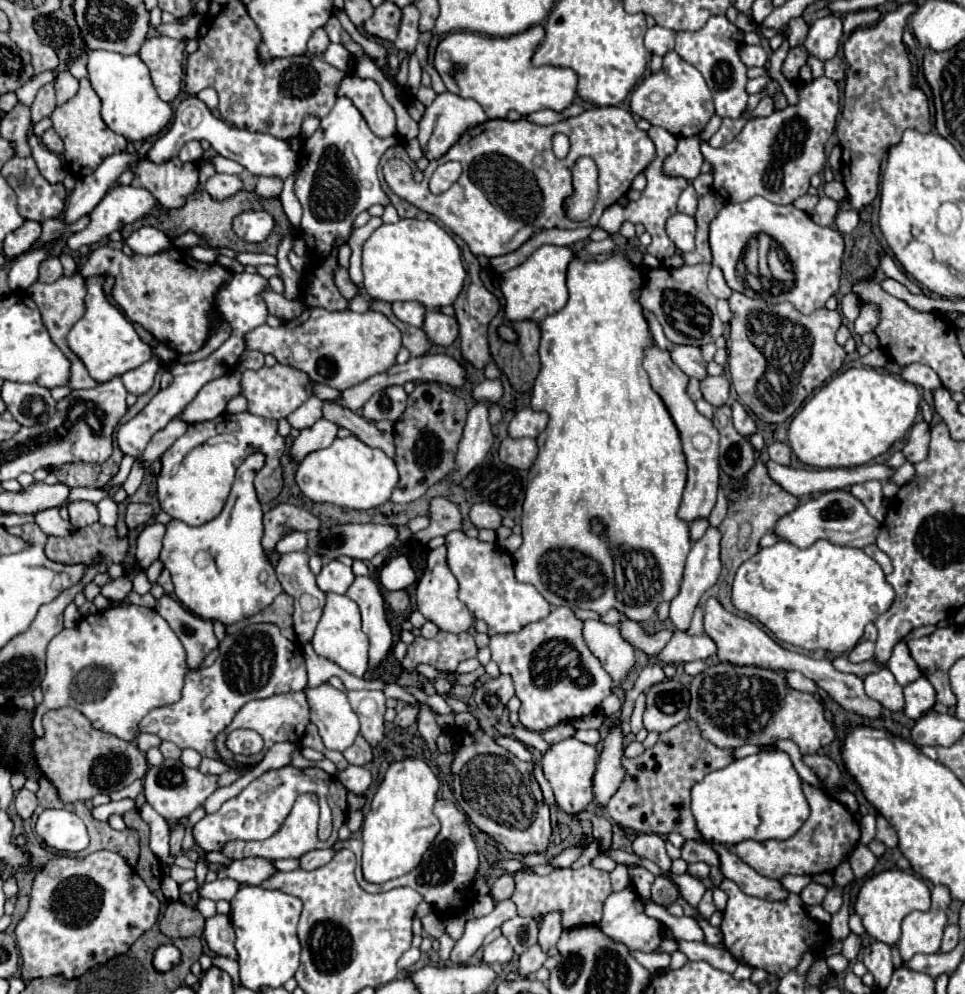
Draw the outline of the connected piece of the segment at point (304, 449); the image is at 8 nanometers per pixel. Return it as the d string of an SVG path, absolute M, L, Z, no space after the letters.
M318 420L314 426L300 430L300 436L290 446L290 458L294 462L302 462L310 452L328 448L336 438L338 426L328 420Z

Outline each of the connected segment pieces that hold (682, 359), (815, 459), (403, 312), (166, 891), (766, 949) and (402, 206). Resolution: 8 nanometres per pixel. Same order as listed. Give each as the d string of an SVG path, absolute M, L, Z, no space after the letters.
M674 346L672 360L686 376L692 376L698 380L704 380L708 376L706 362L700 354L700 348L696 348L696 346Z
M848 368L824 384L794 416L788 428L788 442L800 462L814 468L852 468L884 454L896 440L904 438L918 414L918 388L878 368Z
M394 302L392 312L398 320L418 328L424 324L424 316L426 316L426 308L420 302Z
M164 878L162 884L160 884L160 888L162 888L162 894L166 896L166 900L178 900L180 888L178 888L178 884L172 878Z
M722 880L718 888L728 894L728 906L724 910L724 920L720 926L724 934L724 946L740 964L762 968L782 978L800 964L806 952L820 956L832 942L828 924L824 926L814 920L800 904L798 894L788 894L788 898L784 900L754 898L744 894L732 880Z
M386 190L386 194L390 196L390 200L392 200L392 206L398 210L398 214L400 214L400 218L418 218L418 220L434 220L434 216L432 214L428 214L428 212L422 212L420 208L416 208L414 204L410 204L410 202L406 202L404 198L400 198L400 196L396 196L392 190Z

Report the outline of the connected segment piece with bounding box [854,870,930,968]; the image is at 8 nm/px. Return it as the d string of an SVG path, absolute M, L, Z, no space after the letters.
M884 870L872 878L868 878L856 898L854 904L854 912L862 918L866 932L884 944L890 944L892 948L892 960L894 960L894 968L900 968L904 962L898 954L898 940L900 940L900 924L904 920L904 916L908 916L914 910L922 910L926 912L930 908L930 888L928 884L904 870Z

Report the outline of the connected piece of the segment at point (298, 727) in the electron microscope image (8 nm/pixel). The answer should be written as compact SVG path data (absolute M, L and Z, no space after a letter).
M290 692L290 694L278 694L278 696L270 696L270 698L264 698L264 700L252 700L248 704L244 704L238 714L234 716L232 724L216 738L216 748L218 752L224 756L224 758L234 758L232 752L228 752L224 740L228 736L228 732L236 730L236 728L252 728L256 730L260 736L264 736L264 750L260 754L258 760L262 760L262 756L266 754L266 750L276 744L276 742L300 742L304 732L306 732L306 726L310 722L310 714L308 714L308 704L306 704L306 696L304 692Z

